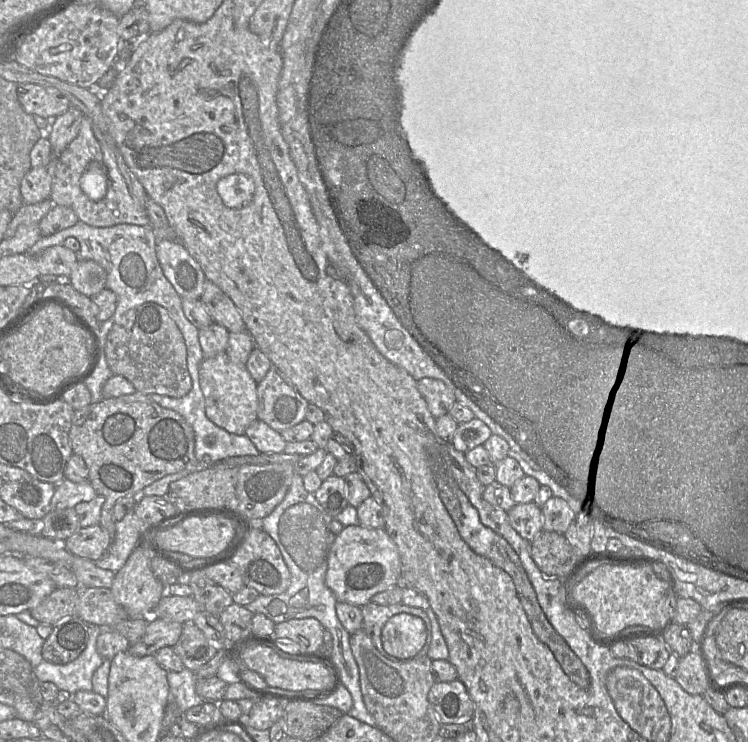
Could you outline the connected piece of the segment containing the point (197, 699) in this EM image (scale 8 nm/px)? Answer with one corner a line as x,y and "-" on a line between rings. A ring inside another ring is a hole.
187,668
167,673
171,700
182,712
205,702
195,691
196,681
196,674

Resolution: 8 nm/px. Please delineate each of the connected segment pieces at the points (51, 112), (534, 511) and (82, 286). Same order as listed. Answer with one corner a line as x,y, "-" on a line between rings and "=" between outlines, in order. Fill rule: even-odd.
35,83
18,84
17,96
26,113
48,119
55,119
71,106
67,96
57,88
=
534,502
515,504
507,514
511,526
529,542
543,531
541,508
=
79,259
68,281
81,294
92,297
106,288
107,272
93,260

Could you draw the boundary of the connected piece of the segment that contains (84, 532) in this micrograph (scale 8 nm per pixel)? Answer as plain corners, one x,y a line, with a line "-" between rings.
100,525
80,527
64,540
65,548
70,553
96,561
106,553
111,545
111,537

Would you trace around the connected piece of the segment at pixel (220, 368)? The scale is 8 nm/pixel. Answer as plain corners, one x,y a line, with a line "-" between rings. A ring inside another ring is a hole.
222,352
202,360
199,366
199,382
205,399
207,418
231,434
245,435
249,425
258,419
257,383
246,367
234,363
226,352

